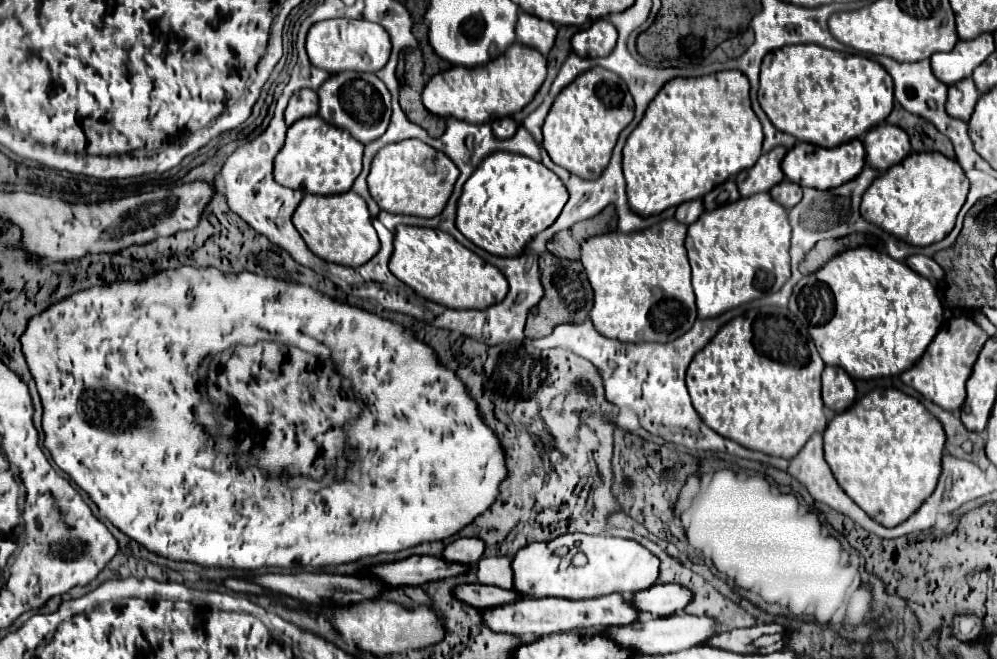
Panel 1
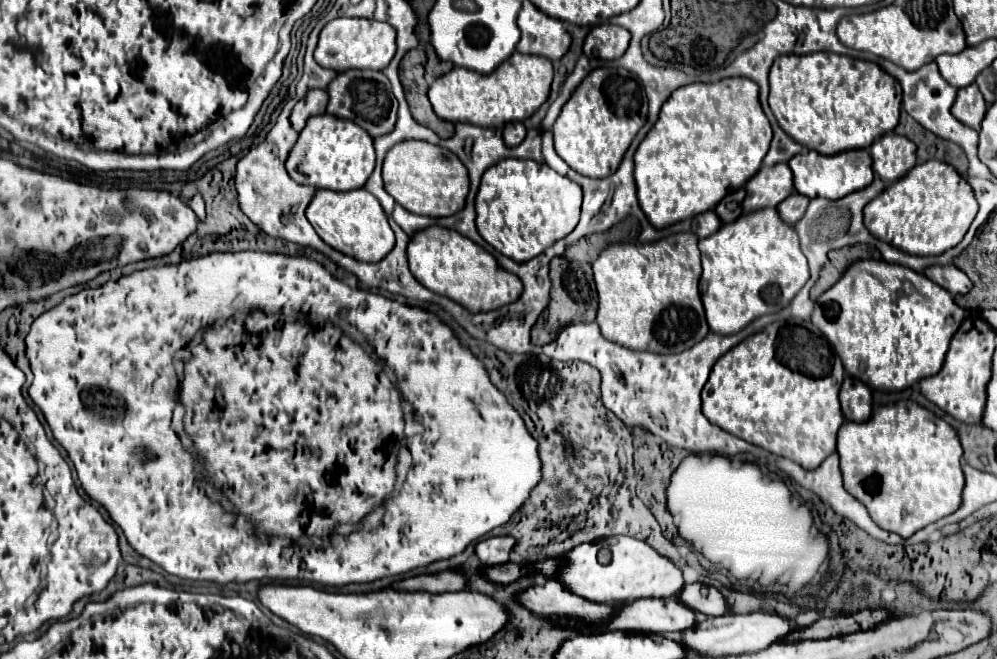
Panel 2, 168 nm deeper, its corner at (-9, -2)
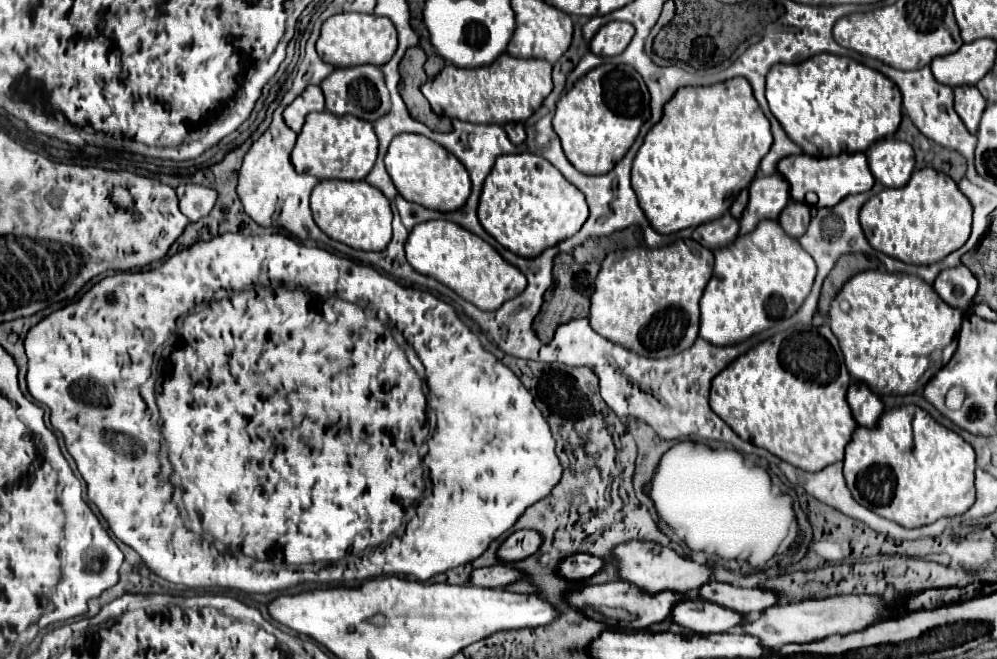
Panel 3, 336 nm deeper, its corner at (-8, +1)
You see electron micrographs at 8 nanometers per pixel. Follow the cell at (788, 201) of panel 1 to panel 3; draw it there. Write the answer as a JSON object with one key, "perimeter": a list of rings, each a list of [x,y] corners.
{"perimeter":[[[791,201],[791,203],[783,209],[783,213],[781,213],[781,217],[779,217],[779,225],[783,227],[783,231],[785,231],[789,237],[799,239],[799,237],[807,231],[807,221],[809,221],[809,219],[811,219],[811,209],[809,209],[809,205]]]}

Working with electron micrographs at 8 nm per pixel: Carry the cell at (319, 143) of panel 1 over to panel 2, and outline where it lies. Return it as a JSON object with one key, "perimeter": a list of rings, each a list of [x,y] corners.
{"perimeter":[[[330,114],[308,118],[308,124],[300,132],[298,142],[286,160],[286,170],[298,184],[326,188],[326,190],[356,190],[362,188],[374,170],[374,146],[366,130],[352,120],[342,120]]]}

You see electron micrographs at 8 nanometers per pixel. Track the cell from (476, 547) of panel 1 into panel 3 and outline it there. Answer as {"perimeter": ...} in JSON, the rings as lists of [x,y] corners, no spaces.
{"perimeter":[[[515,531],[513,535],[507,537],[507,541],[501,545],[499,549],[499,559],[505,563],[511,561],[521,561],[527,559],[531,555],[535,555],[539,551],[539,547],[543,545],[543,535],[537,531]]]}

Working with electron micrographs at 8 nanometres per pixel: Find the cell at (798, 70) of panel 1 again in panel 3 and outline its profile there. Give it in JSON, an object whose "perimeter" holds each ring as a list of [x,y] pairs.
{"perimeter":[[[821,53],[797,65],[773,65],[767,75],[767,101],[789,139],[811,157],[865,153],[875,141],[891,137],[901,121],[901,93],[895,83],[863,63],[831,53]]]}

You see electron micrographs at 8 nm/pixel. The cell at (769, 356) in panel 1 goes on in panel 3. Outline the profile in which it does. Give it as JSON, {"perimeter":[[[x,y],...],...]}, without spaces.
{"perimeter":[[[789,329],[785,333],[777,333],[775,337],[763,341],[761,345],[757,345],[755,349],[747,351],[745,355],[737,357],[729,367],[725,367],[715,379],[713,379],[713,385],[711,385],[711,409],[743,439],[743,441],[749,441],[761,449],[767,449],[769,453],[777,455],[779,459],[791,463],[793,467],[797,469],[803,469],[803,471],[809,471],[809,473],[815,473],[819,469],[825,469],[827,465],[833,465],[837,461],[843,461],[843,453],[845,453],[845,445],[851,441],[851,435],[853,431],[859,427],[853,413],[851,413],[851,407],[847,403],[847,389],[851,385],[851,375],[849,371],[845,369],[845,363],[843,363],[843,355],[841,355],[841,349],[839,349],[839,343],[837,339],[827,339],[825,337],[825,345],[823,345],[823,337],[819,335],[817,329],[811,329],[811,331],[795,331],[795,329]]]}

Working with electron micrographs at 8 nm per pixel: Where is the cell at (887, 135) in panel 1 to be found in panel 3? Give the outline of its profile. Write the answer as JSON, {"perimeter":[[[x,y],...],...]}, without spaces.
{"perimeter":[[[893,137],[873,143],[867,151],[867,159],[873,177],[885,187],[907,185],[915,167],[915,153],[911,145]]]}

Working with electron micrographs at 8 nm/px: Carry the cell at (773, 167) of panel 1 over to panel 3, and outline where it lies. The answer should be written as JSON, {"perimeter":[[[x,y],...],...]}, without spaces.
{"perimeter":[[[775,173],[771,177],[761,177],[751,183],[749,203],[741,215],[739,235],[751,233],[765,219],[779,219],[779,213],[789,203],[789,185]]]}

